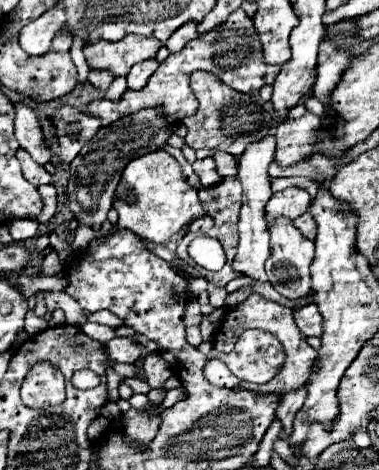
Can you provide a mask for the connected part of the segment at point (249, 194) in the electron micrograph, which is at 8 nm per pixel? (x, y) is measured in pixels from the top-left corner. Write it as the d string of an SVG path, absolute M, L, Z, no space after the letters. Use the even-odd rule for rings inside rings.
M266 136L260 142L252 142L244 154L238 158L238 178L242 182L244 194L242 194L242 208L240 208L240 220L238 220L238 252L232 262L232 268L244 276L250 276L254 280L264 280L264 262L270 256L270 246L268 246L268 230L266 230L266 220L264 220L264 208L266 202L272 196L270 188L270 178L268 178L268 166L272 164L274 158L274 148L276 148L276 138Z

